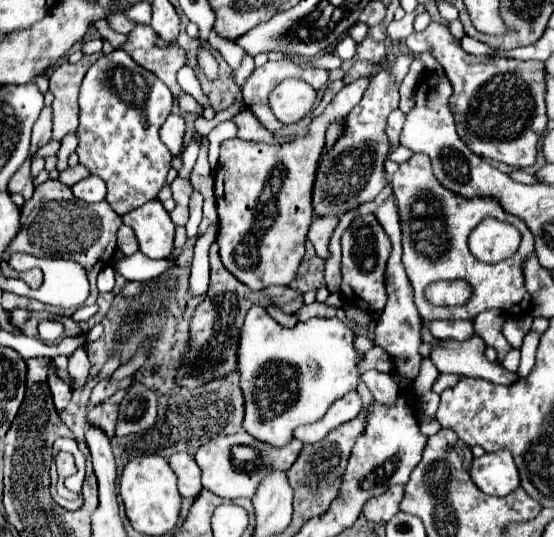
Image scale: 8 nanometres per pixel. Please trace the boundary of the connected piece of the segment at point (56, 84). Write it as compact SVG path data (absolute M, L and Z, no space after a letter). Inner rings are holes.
M104 52L86 54L80 62L71 64L68 61L53 71L49 78L49 90L55 97L51 105L52 140L62 140L68 132L78 128L80 108L78 108L78 90L86 70L100 58Z

